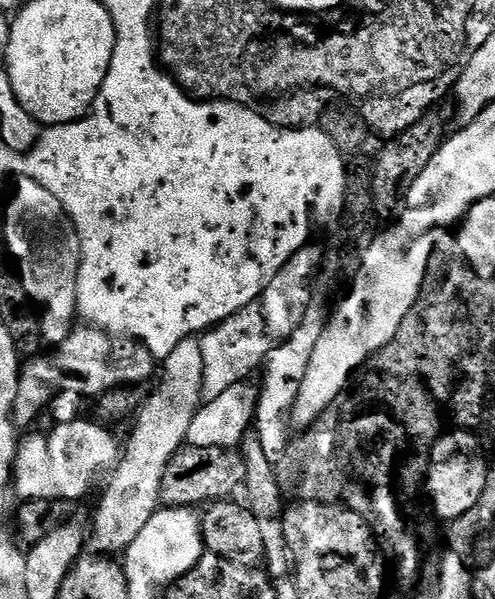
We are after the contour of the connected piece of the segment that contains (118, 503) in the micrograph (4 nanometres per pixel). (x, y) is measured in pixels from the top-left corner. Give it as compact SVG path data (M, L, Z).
M189 338L180 342L174 348L174 354L162 362L162 372L163 368L164 377L156 393L149 400L147 397L138 409L136 426L128 444L126 440L126 451L111 477L112 485L105 490L96 508L96 518L92 532L90 528L86 548L97 557L108 558L113 555L111 552L127 552L138 534L146 530L150 518L161 507L160 491L166 466L177 450L185 447L190 422L194 422L194 414L201 403L204 390L204 346L199 339Z

